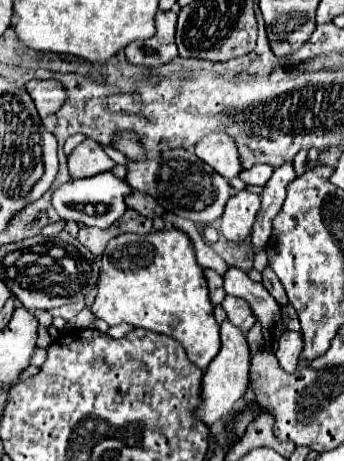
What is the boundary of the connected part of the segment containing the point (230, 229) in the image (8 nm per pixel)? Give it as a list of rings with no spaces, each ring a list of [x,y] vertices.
[[[239,191],[225,205],[225,213],[221,217],[221,233],[229,241],[243,241],[249,237],[255,215],[261,207],[261,195]]]

